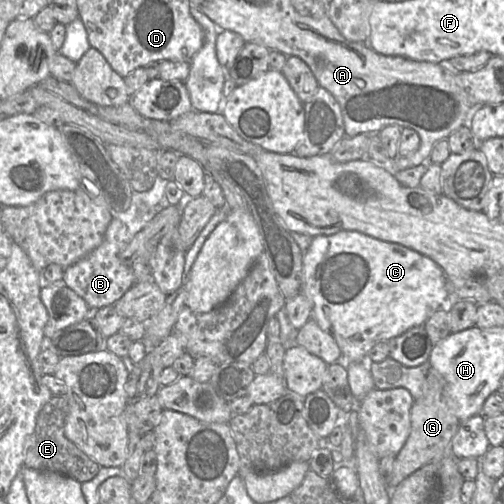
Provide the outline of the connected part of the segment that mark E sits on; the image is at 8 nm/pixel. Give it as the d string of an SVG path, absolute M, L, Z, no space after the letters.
M52 395L44 404L37 415L35 429L25 443L24 466L35 470L56 472L80 483L86 482L96 476L100 466L65 436L67 413L68 401L65 396Z

